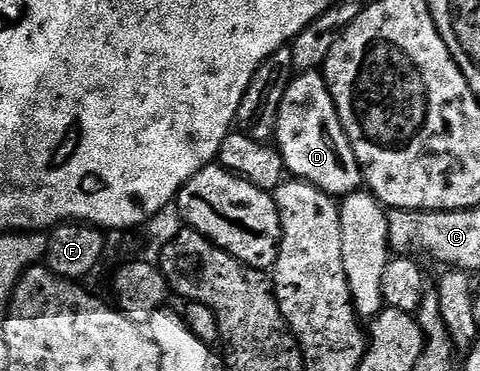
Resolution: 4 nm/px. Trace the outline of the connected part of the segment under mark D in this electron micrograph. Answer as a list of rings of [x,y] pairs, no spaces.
[[[306,70],[297,73],[289,82],[278,112],[274,142],[284,161],[285,171],[293,179],[314,184],[333,196],[347,196],[361,189],[360,165],[342,128],[342,120],[323,73]]]

